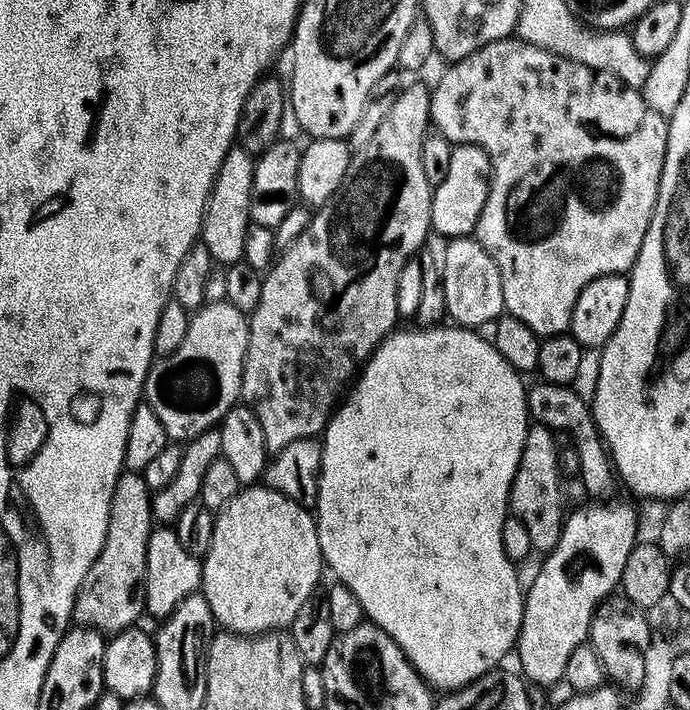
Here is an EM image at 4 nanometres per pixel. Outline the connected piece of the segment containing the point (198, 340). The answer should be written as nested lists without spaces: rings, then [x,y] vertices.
[[[205,303],[199,312],[192,316],[186,330],[182,346],[174,354],[153,359],[144,383],[143,399],[158,414],[162,426],[166,426],[169,441],[187,442],[198,434],[211,432],[219,425],[221,418],[241,399],[242,370],[248,349],[248,316],[230,303]]]

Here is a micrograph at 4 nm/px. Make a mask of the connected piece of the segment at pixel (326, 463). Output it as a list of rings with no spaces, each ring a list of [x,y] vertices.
[[[459,326],[411,327],[405,332],[392,331],[376,347],[372,357],[355,377],[351,385],[352,393],[351,388],[347,393],[348,401],[346,396],[324,427],[320,489],[314,515],[325,565],[330,572],[332,568],[335,579],[345,584],[358,597],[358,602],[362,602],[365,617],[386,630],[386,634],[390,634],[394,642],[398,642],[408,661],[433,689],[455,690],[464,688],[471,680],[477,680],[482,674],[493,671],[503,661],[500,659],[515,649],[522,626],[525,589],[522,584],[520,588],[520,580],[516,577],[517,565],[506,558],[502,550],[502,522],[510,515],[510,486],[514,482],[514,470],[518,470],[518,458],[522,458],[522,442],[526,442],[530,427],[528,393],[526,384],[520,381],[523,380],[521,373],[515,372],[510,362],[506,362],[506,358],[498,354],[491,339],[484,337],[483,340],[479,331]]]

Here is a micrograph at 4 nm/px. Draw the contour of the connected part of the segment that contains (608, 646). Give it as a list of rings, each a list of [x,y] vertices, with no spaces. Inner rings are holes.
[[[623,594],[607,596],[597,606],[588,631],[588,640],[604,663],[605,677],[624,690],[642,689],[644,651],[649,648],[653,637],[654,628],[648,624],[647,611],[634,606],[634,602],[627,600]]]

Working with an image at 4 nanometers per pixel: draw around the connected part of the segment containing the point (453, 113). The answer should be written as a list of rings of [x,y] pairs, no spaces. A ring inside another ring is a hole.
[[[509,38],[490,42],[474,54],[461,60],[453,60],[448,69],[440,76],[436,88],[431,89],[430,124],[437,128],[453,145],[473,144],[482,146],[490,158],[492,181],[490,194],[486,198],[486,206],[482,206],[482,214],[478,218],[475,239],[494,258],[494,266],[498,266],[498,274],[502,278],[502,298],[504,312],[520,321],[526,322],[530,330],[534,330],[541,338],[559,336],[568,332],[568,323],[574,310],[574,302],[578,302],[578,294],[594,278],[606,274],[627,273],[638,258],[638,250],[642,250],[642,242],[646,238],[646,230],[650,226],[650,218],[654,214],[654,206],[660,189],[660,175],[664,165],[664,155],[668,145],[668,120],[658,115],[645,102],[637,89],[626,86],[614,74],[599,72],[582,62],[574,62],[565,56],[554,54],[542,46],[534,46],[519,38]]]

